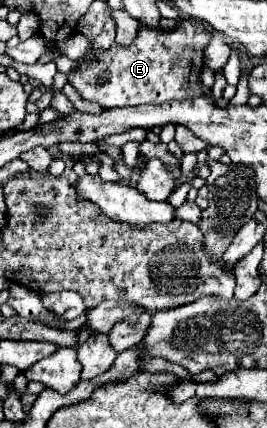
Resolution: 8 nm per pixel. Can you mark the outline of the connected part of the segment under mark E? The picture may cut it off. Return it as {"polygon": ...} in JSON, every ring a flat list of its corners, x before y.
{"polygon":[[184,20,178,24,174,32,164,32,164,30,146,30,144,26,140,28,136,40,132,46,122,48,122,46,112,46,108,52,94,48,96,52,96,62,82,62,78,64,78,70,68,74,68,82,80,92,84,100,96,102,102,108,124,108,124,106,138,106,138,104,162,104,168,100,186,100,186,98,196,98,202,96,202,86,200,86,200,72,204,66,204,48,210,42,212,34,198,22]]}

